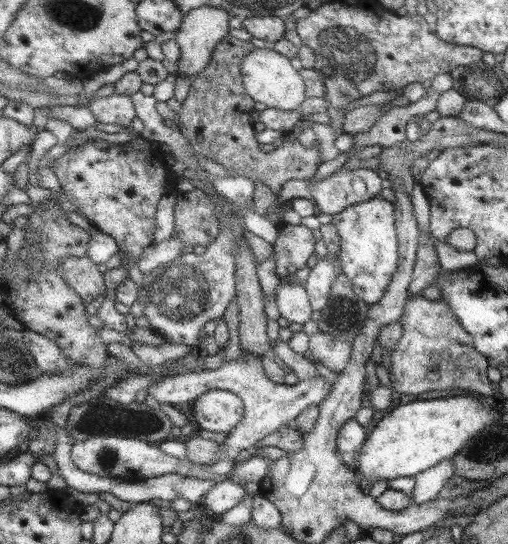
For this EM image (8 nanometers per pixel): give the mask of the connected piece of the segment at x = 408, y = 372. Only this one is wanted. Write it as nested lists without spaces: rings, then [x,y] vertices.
[[[422,296],[410,297],[399,323],[403,332],[391,351],[389,373],[394,392],[420,395],[429,391],[462,389],[469,395],[492,395],[492,385],[486,377],[486,369],[490,367],[487,357],[475,348],[474,338],[444,300],[436,302]]]

